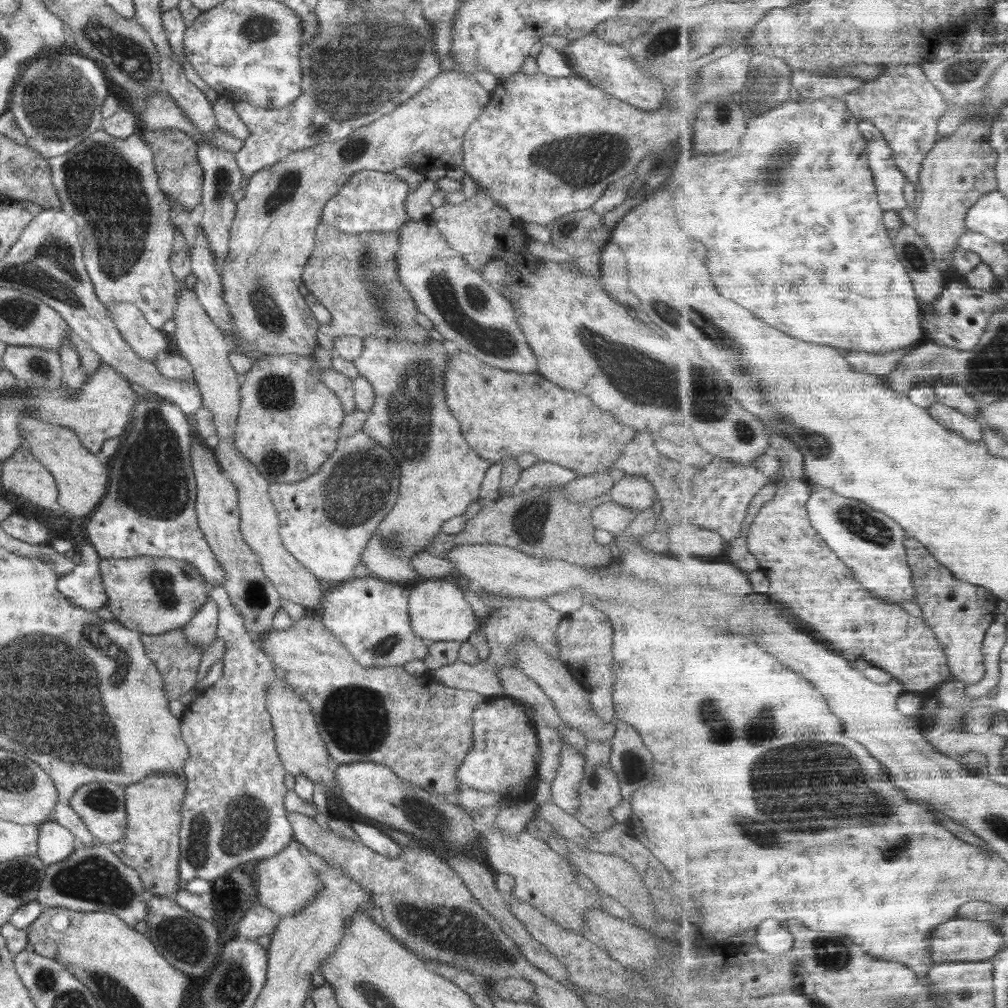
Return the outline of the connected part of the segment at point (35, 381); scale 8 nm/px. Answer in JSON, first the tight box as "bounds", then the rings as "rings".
{"bounds":[1,345,63,389],"rings":[[[7,345],[1,360],[6,370],[30,389],[62,388],[63,371],[57,352]]]}

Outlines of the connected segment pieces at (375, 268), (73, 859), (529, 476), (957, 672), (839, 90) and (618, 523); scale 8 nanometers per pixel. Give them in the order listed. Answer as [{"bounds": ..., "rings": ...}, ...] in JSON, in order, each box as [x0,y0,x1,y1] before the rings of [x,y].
[{"bounds":[302,222,432,356],"rings":[[[322,222],[315,230],[315,245],[305,264],[302,280],[304,286],[323,303],[324,308],[332,315],[330,325],[319,325],[318,347],[336,356],[336,338],[356,336],[364,340],[372,335],[384,338],[386,342],[412,342],[414,344],[430,342],[432,338],[428,329],[416,319],[418,309],[413,296],[400,282],[397,273],[397,250],[399,249],[399,231],[366,231],[356,234],[346,234],[336,227]]]},{"bounds":[36,845,147,927],"rings":[[[76,845],[74,854],[70,854],[64,862],[52,864],[45,869],[45,881],[38,890],[36,902],[45,907],[62,907],[70,910],[78,910],[82,913],[102,911],[119,916],[127,925],[134,927],[137,922],[146,920],[147,906],[144,899],[144,885],[140,881],[139,874],[132,868],[125,866],[119,857],[116,857],[106,846]]]},{"bounds":[511,461,580,496],"rings":[[[539,461],[521,472],[519,481],[511,492],[512,495],[516,496],[523,491],[534,489],[534,486],[539,488],[546,486],[564,487],[578,477],[580,475],[576,475],[576,471],[572,471],[569,468],[564,468],[552,462]]]},{"bounds":[905,536,1001,685],"rings":[[[910,536],[905,542],[909,551],[909,563],[914,571],[915,600],[923,612],[924,620],[941,639],[945,653],[949,655],[949,665],[955,680],[975,685],[985,680],[984,645],[990,627],[1000,615],[1001,599],[990,589],[966,582],[957,577],[945,563],[940,562],[929,547]]]},{"bounds":[792,70,869,98],"rings":[[[797,70],[792,81],[793,86],[803,97],[844,98],[845,95],[861,89],[869,79],[856,78],[855,76],[826,76],[809,70]]]},{"bounds":[590,499,635,536],"rings":[[[606,499],[591,512],[590,522],[595,529],[606,530],[618,536],[627,530],[634,517],[635,512],[632,509]]]}]

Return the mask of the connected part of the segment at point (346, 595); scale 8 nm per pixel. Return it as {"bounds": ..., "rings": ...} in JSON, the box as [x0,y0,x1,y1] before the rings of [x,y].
{"bounds":[321,576,428,668],"rings":[[[372,576],[333,584],[321,602],[321,620],[348,652],[362,665],[386,668],[423,660],[428,643],[410,626],[409,590],[398,583]]]}

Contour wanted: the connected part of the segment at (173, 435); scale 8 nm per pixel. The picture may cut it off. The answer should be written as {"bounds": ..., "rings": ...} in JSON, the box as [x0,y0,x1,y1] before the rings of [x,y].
{"bounds":[84,399,225,588],"rings":[[[149,399],[136,404],[132,410],[130,426],[109,463],[107,491],[93,514],[85,520],[84,531],[102,559],[142,556],[177,558],[197,568],[212,588],[218,588],[225,581],[225,570],[216,560],[197,521],[197,485],[190,456],[191,432],[187,416],[177,405],[170,402],[156,404]]]}

